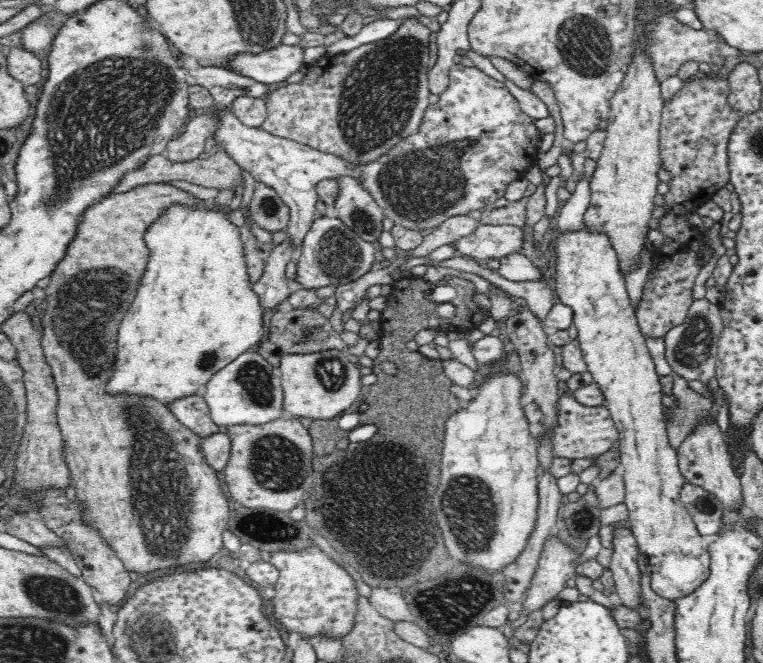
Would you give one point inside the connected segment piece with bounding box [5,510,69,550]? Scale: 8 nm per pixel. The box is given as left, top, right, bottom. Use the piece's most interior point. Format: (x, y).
(26, 526)

